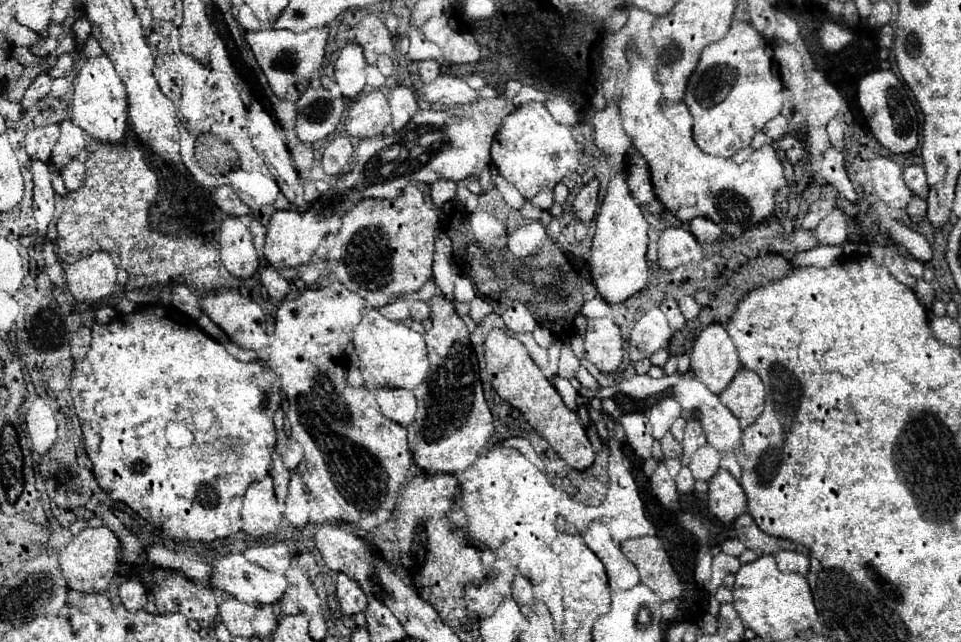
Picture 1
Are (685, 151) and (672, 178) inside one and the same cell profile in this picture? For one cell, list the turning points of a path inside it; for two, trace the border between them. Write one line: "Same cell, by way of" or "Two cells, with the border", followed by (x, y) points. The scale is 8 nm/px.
Same cell, by way of (691, 173)

